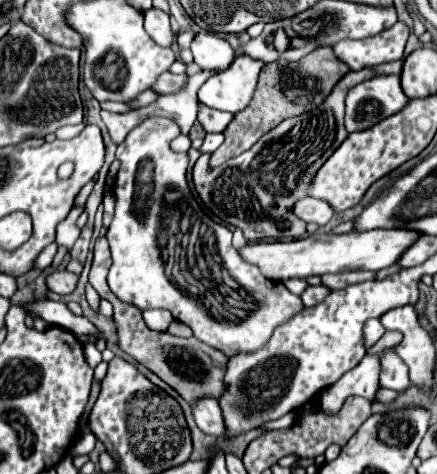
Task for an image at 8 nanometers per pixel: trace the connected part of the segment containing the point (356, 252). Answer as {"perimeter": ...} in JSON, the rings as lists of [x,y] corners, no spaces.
{"perimeter":[[[407,228],[391,230],[369,230],[369,232],[347,232],[347,234],[315,234],[301,240],[289,242],[249,242],[239,248],[239,254],[245,262],[255,264],[261,274],[269,280],[289,280],[289,278],[309,278],[323,274],[341,274],[347,270],[379,270],[399,262],[399,258],[419,240],[421,232]]]}

